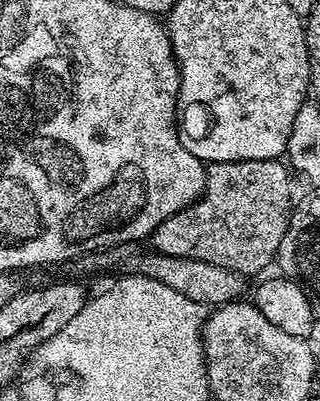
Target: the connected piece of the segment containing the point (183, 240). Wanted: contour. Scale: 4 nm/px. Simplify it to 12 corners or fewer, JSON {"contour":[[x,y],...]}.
{"contour":[[281,159],[210,164],[153,251],[253,278],[290,225]]}

